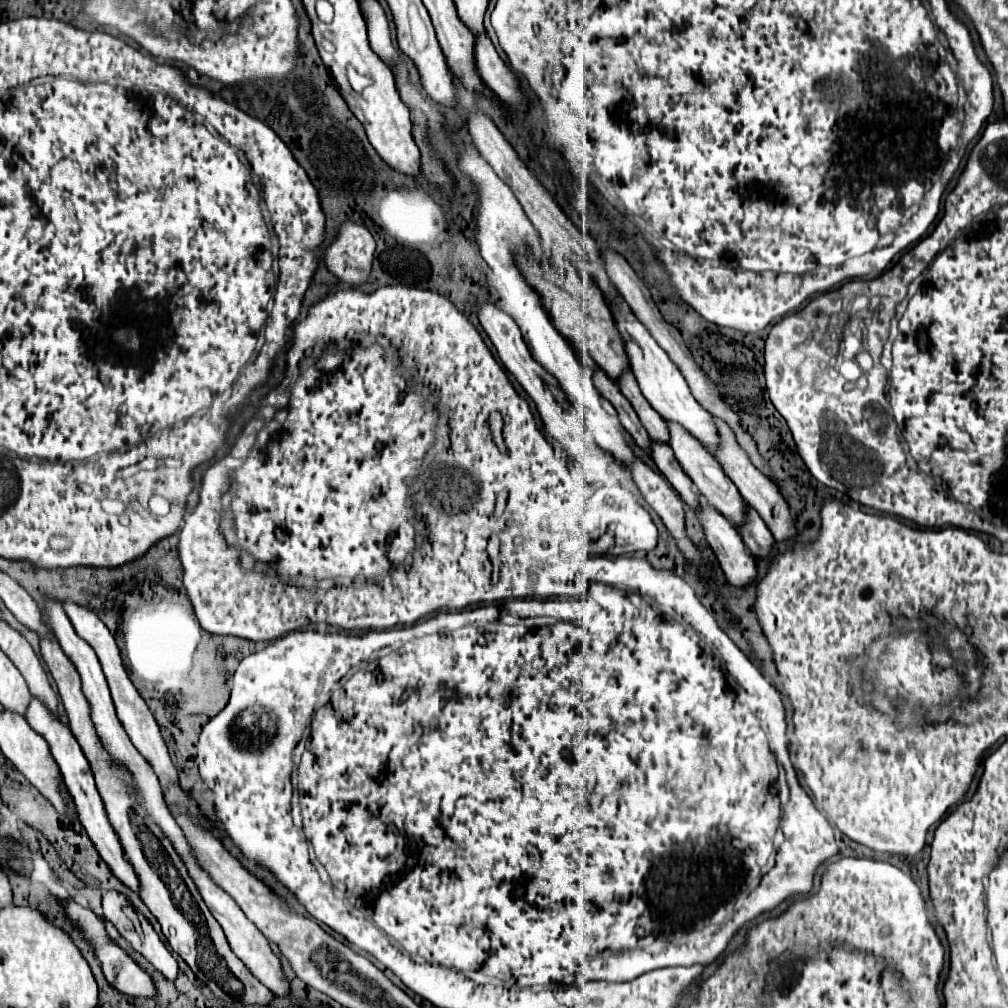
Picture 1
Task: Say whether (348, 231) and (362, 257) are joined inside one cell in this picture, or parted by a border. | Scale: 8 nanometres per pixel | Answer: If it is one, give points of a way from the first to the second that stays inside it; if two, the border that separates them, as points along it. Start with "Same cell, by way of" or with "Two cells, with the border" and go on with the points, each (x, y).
Same cell, by way of (355, 254)

